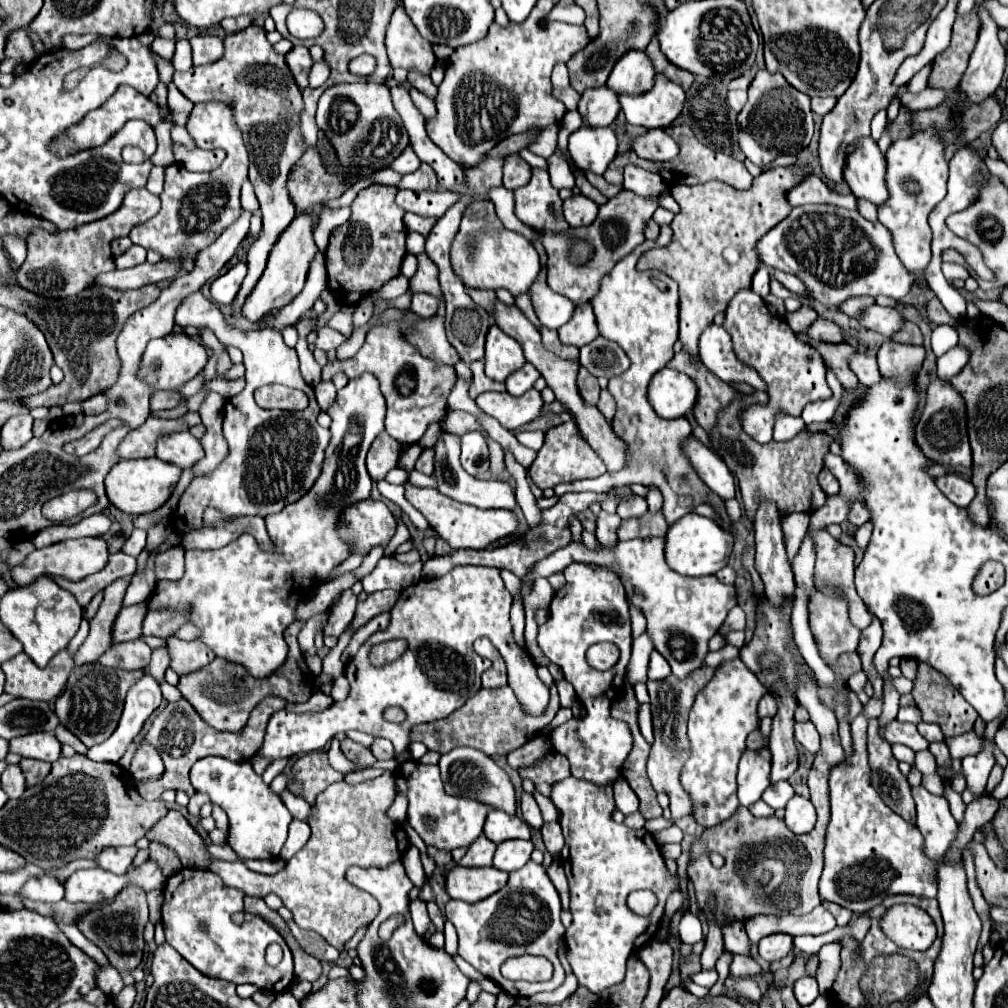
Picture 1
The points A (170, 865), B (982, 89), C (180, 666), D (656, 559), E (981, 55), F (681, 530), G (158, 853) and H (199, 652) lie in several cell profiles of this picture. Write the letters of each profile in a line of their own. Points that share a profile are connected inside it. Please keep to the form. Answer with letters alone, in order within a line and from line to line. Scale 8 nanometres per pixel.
A G
B E
C H
D
F

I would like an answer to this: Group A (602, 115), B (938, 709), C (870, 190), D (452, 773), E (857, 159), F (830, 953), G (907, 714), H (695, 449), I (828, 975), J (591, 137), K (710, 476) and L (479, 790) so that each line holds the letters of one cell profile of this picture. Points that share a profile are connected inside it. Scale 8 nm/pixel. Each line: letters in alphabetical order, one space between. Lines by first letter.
A
B
C E
D L
F I
G
H K
J

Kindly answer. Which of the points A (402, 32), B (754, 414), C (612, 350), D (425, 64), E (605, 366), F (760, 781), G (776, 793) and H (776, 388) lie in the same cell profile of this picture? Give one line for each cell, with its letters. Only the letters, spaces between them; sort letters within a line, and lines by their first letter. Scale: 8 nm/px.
A D
B H
C E
F
G

